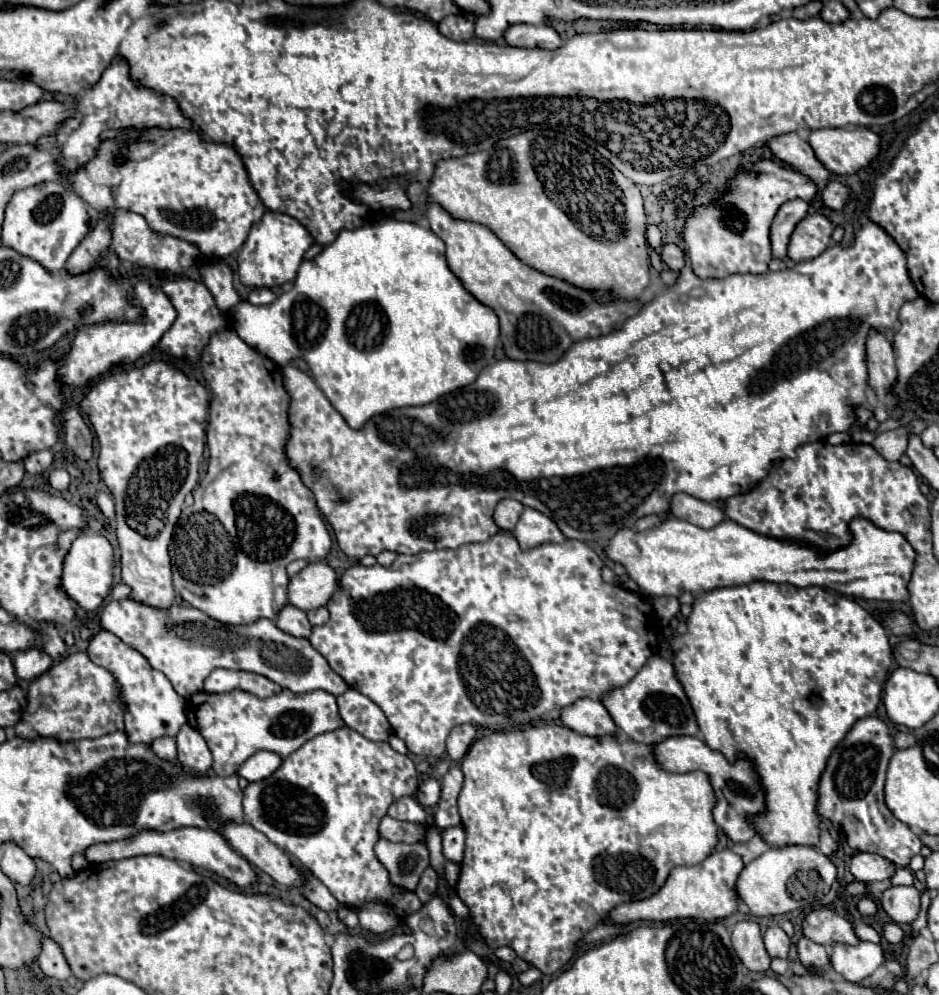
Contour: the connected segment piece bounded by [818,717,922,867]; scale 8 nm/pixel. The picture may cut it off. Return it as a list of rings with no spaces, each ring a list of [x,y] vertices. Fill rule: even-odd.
[[[866,717],[854,723],[848,735],[832,751],[822,773],[818,787],[818,813],[840,829],[842,837],[854,851],[878,853],[890,859],[896,867],[908,867],[910,859],[920,853],[922,841],[910,827],[906,827],[906,823],[894,819],[884,803],[886,767],[892,753],[892,737],[886,723],[876,717]]]

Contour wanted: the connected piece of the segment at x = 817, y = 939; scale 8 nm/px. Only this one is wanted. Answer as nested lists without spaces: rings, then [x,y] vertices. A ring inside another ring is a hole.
[[[830,909],[808,913],[802,923],[802,931],[808,939],[820,945],[834,945],[834,943],[856,945],[858,943],[852,925],[842,915]]]

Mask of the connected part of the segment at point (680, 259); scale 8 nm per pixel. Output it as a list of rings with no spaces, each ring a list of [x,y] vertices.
[[[668,243],[662,247],[662,261],[674,269],[674,271],[680,271],[684,267],[684,255],[682,255],[682,249],[674,243]]]

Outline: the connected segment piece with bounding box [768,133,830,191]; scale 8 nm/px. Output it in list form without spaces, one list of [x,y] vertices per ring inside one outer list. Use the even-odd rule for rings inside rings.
[[[786,133],[786,135],[774,137],[774,139],[770,139],[768,145],[770,145],[774,157],[792,165],[802,175],[812,179],[812,183],[818,187],[818,191],[822,191],[822,187],[826,187],[826,183],[830,181],[830,171],[826,171],[826,167],[822,167],[822,163],[818,163],[818,157],[814,155],[812,147],[806,141],[802,141],[796,133]]]

